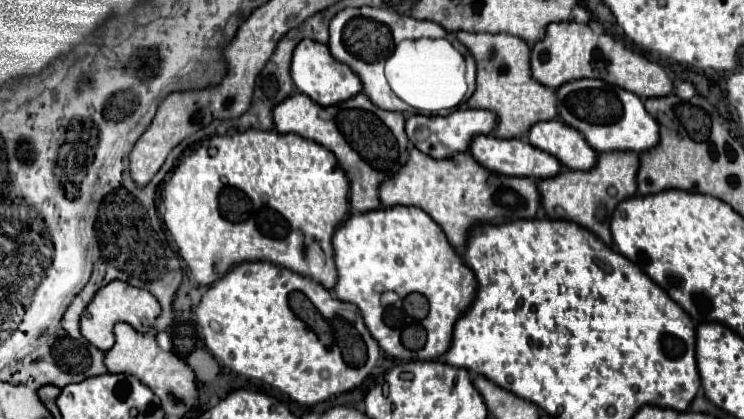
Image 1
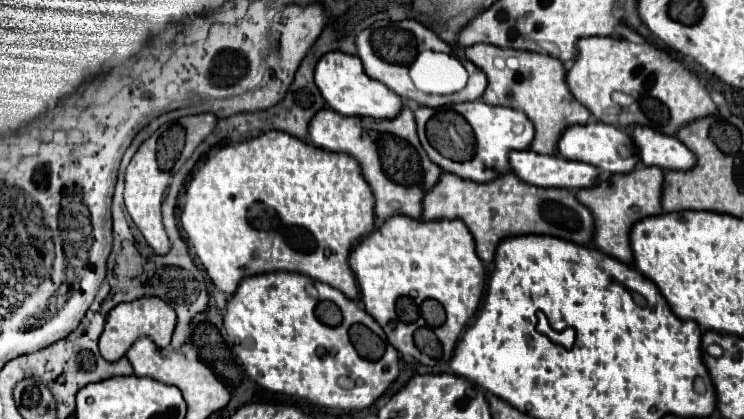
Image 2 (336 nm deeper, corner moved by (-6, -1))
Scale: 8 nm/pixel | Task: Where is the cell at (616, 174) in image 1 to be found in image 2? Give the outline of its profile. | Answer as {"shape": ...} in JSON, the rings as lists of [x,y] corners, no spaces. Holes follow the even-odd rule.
{"shape":[[[638,165],[634,171],[624,175],[612,175],[610,179],[602,181],[596,187],[576,191],[576,197],[582,205],[586,205],[596,221],[594,243],[606,255],[620,259],[622,263],[632,263],[632,249],[630,249],[630,229],[636,221],[652,215],[662,213],[662,183],[664,171],[658,167]]]}

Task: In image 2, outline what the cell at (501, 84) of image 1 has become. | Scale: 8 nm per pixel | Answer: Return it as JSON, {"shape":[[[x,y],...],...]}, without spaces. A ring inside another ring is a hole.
{"shape":[[[472,45],[466,49],[466,59],[472,61],[478,69],[482,69],[488,77],[488,87],[482,95],[482,101],[488,105],[502,105],[510,109],[524,111],[528,119],[536,127],[536,137],[530,145],[532,151],[550,155],[556,151],[556,143],[560,135],[572,125],[584,125],[590,121],[590,111],[578,103],[566,83],[566,65],[550,55],[540,55],[532,51],[516,51],[502,49],[496,45]],[[508,57],[518,59],[518,69],[510,69],[506,65]]]}

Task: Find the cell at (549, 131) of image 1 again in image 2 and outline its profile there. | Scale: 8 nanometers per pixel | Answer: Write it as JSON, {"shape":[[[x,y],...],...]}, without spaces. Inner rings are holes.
{"shape":[[[592,121],[592,123],[586,123],[586,125],[568,127],[564,131],[564,135],[560,137],[560,141],[558,141],[558,153],[564,159],[590,163],[590,165],[594,165],[594,167],[598,167],[602,171],[608,171],[608,173],[628,173],[628,171],[632,171],[638,165],[640,159],[636,155],[628,157],[628,159],[622,159],[616,153],[616,145],[618,143],[632,143],[632,137],[628,135],[628,131],[624,131],[620,127],[614,127],[614,125],[600,123],[600,121]]]}

